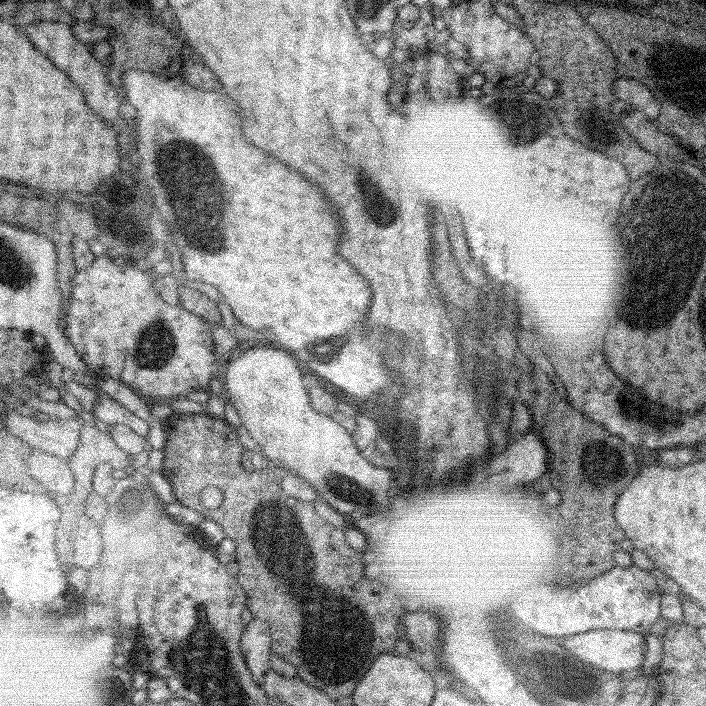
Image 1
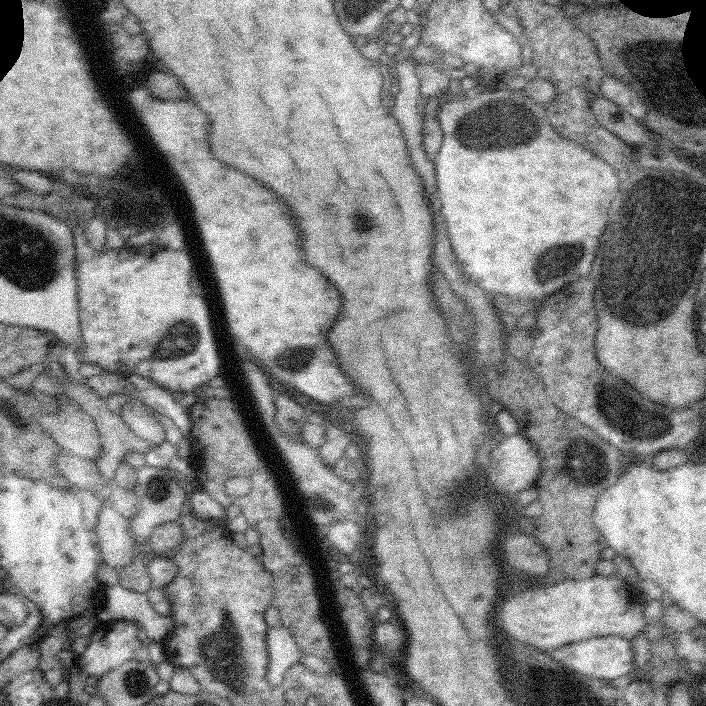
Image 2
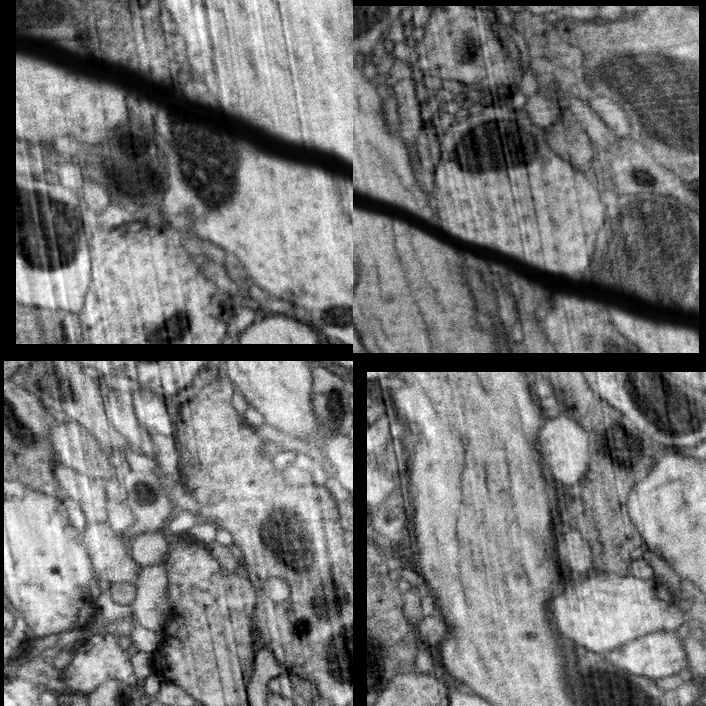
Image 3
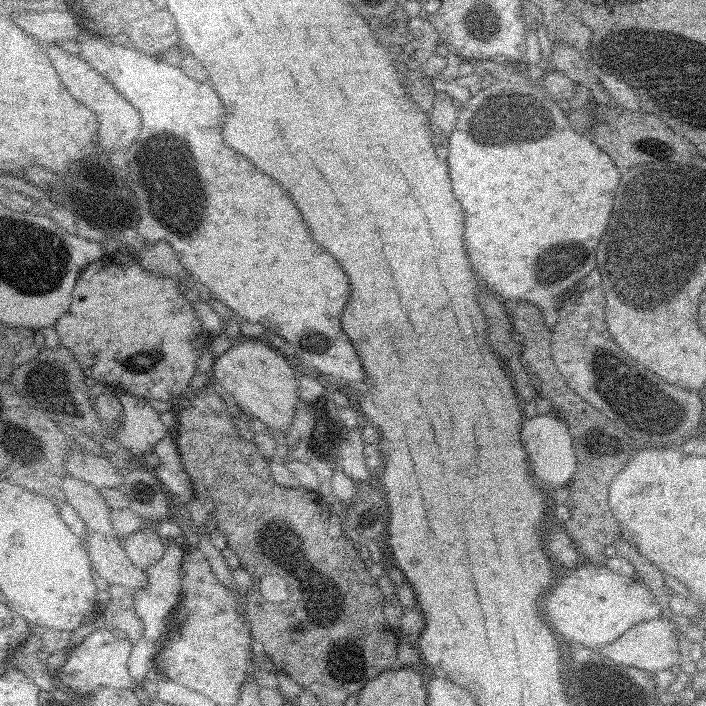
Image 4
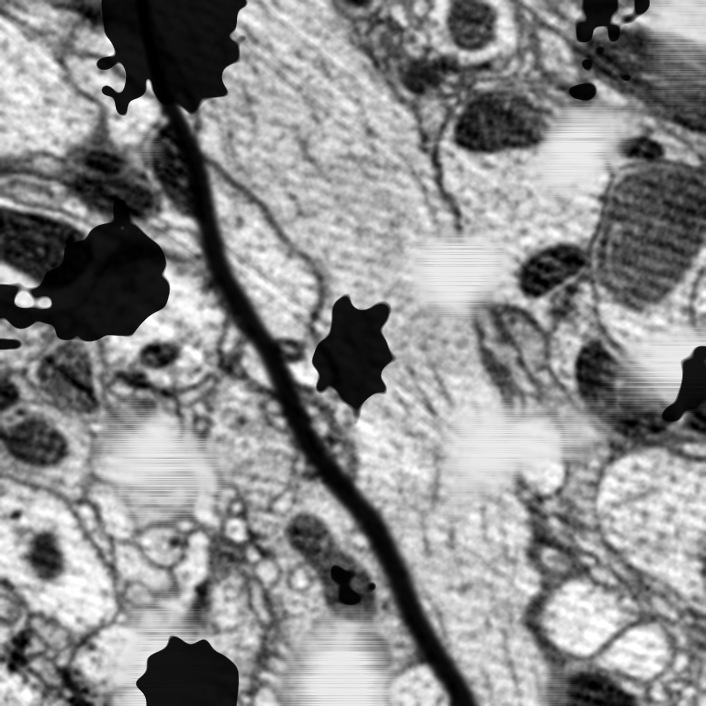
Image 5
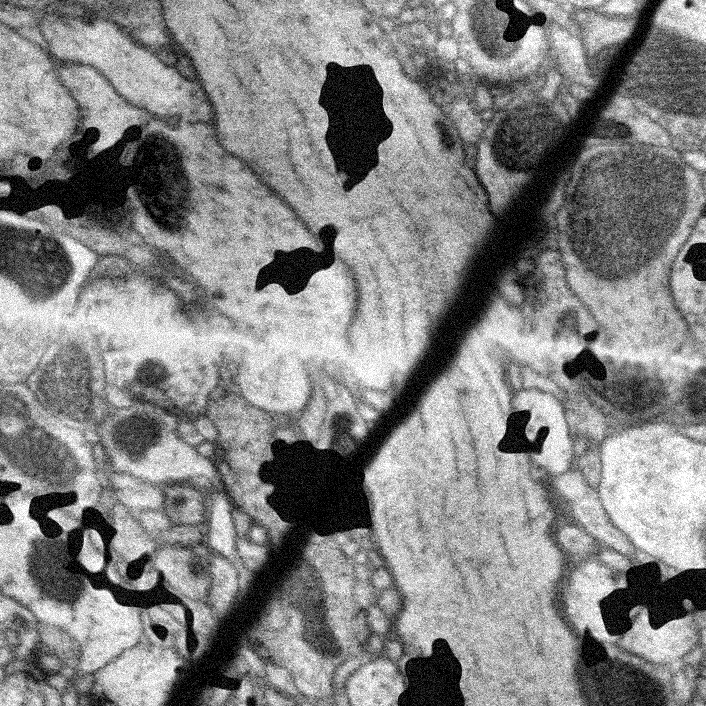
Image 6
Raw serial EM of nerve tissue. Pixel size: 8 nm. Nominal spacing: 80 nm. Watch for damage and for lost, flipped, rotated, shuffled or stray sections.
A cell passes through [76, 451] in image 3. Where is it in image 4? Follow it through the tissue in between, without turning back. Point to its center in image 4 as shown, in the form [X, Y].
[99, 472]

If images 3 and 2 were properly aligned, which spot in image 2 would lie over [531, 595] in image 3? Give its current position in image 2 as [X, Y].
[488, 600]

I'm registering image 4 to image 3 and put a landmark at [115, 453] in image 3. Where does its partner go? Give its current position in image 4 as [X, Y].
[108, 457]

